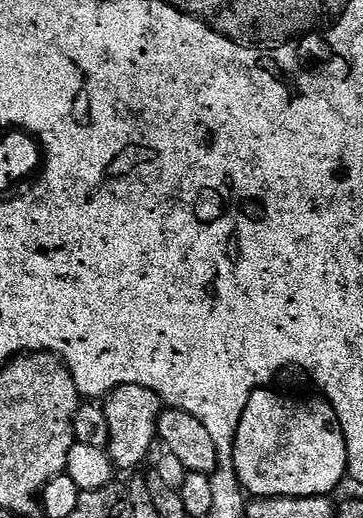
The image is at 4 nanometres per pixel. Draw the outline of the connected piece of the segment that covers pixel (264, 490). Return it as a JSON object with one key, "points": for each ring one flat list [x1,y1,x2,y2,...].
{"points":[[260,388,249,396,241,424,235,433,235,471,239,483,248,495,256,498,273,496,293,496,294,498,312,498,313,496,334,495,334,490,342,484,347,472,347,445,337,412,326,400,302,402,299,398,286,398,278,394,275,388]]}

